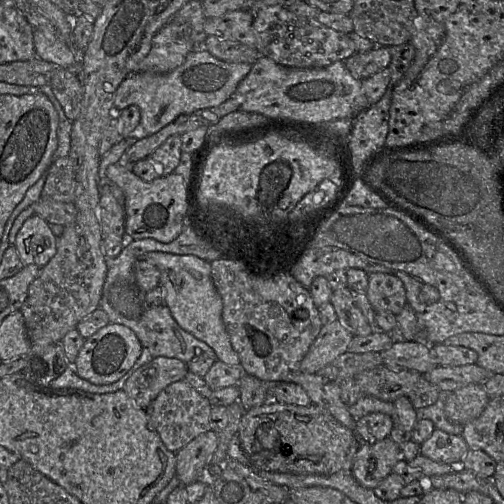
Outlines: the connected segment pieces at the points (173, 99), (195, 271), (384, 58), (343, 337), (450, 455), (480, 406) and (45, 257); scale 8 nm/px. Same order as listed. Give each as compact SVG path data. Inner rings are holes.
M202 47L195 48L181 66L169 73L130 73L117 88L114 109L120 112L131 105L138 106L141 110L139 131L143 135L152 135L174 122L180 115L224 103L235 93L251 67L248 63L222 61Z
M149 252L139 259L154 264L160 271L159 286L163 289L165 305L176 322L216 353L217 359L230 366L239 366L240 358L233 349L222 321L223 301L211 278L210 262L194 255Z
M375 45L369 51L358 52L344 60L349 72L357 79L364 80L385 69L390 64L388 47Z
M338 319L322 325L316 339L300 363L303 373L315 374L338 356L347 352L353 335Z
M435 429L432 435L420 445L419 454L438 464L460 466L468 449L462 436Z
M469 384L449 394L444 413L449 421L465 425L481 415L489 400L481 384Z
M34 214L23 223L17 233L14 245L24 266L35 264L43 267L56 254L57 241L58 238L51 231L49 223Z

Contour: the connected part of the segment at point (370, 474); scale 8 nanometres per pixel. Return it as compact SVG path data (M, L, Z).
M390 437L375 443L360 443L351 472L360 485L375 489L400 459L399 446Z

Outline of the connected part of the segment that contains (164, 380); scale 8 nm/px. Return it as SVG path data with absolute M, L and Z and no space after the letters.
M156 357L135 371L122 390L145 410L164 388L183 380L188 371L188 365L179 359Z

